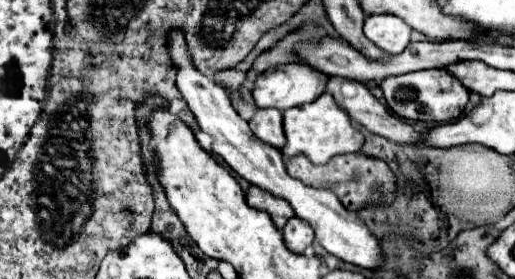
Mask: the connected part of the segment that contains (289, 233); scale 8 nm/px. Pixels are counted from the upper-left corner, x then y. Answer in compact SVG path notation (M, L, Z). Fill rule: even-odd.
M293 217L283 229L283 241L293 253L303 253L313 241L313 229L307 221Z

